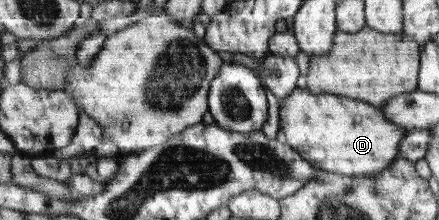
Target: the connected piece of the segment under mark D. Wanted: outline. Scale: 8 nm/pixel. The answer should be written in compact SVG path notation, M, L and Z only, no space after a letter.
M295 89L289 97L278 101L279 127L283 132L283 141L297 150L307 161L316 168L335 172L346 176L369 176L369 174L381 173L391 163L399 158L401 141L407 135L407 128L391 122L382 106L376 106L359 99L351 99L345 96L321 93L313 95L308 89Z

